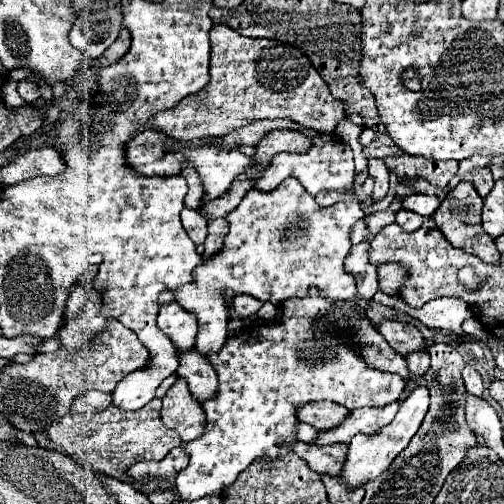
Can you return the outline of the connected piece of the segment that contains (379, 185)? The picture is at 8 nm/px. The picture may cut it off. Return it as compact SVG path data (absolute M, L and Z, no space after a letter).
M370 158L368 174L374 178L374 200L384 198L388 192L388 168L386 168L386 164L378 158Z

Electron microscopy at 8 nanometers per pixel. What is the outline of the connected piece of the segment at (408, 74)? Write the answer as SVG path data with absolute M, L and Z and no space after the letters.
M412 66L402 74L402 84L404 84L404 88L408 88L412 92L418 92L420 90L420 76L414 72Z

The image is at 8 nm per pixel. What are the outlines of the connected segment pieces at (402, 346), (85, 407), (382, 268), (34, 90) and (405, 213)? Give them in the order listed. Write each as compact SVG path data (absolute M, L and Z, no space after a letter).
M388 320L388 322L382 322L378 326L378 332L402 356L412 354L414 350L428 350L424 336L412 324L406 324L406 322L400 322L400 320Z
M90 390L74 400L70 414L94 414L94 412L106 410L106 406L110 404L112 404L112 394Z
M394 262L378 266L378 284L380 284L380 290L384 294L388 294L388 296L398 296L398 292L404 286L406 276L408 276L408 272L402 266L394 264Z
M22 80L22 82L18 82L18 92L20 92L20 96L30 104L30 102L36 102L38 98L40 98L40 88L38 88L38 84L34 84L34 82L30 82L30 80Z
M400 210L396 214L396 222L404 228L404 230L418 230L422 226L422 216L420 214L414 214L410 210Z

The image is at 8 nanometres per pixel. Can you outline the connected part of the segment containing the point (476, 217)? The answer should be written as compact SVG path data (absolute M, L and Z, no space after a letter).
M458 182L458 186L442 200L440 208L432 216L436 226L442 230L442 234L448 238L448 242L456 248L466 250L468 254L478 256L482 262L498 262L498 250L494 246L494 240L482 230L480 222L480 212L482 212L482 198L476 194L474 186L470 182Z

